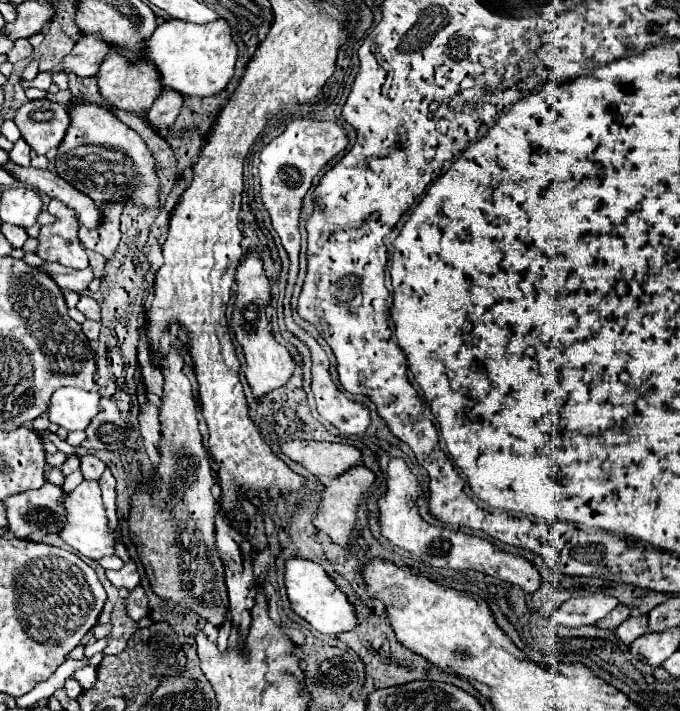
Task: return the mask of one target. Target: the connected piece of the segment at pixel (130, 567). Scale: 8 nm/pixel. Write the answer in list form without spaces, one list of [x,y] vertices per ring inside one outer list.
[[[128,561],[122,569],[118,571],[106,571],[106,577],[108,581],[114,585],[114,587],[124,587],[124,589],[134,589],[138,583],[140,583],[140,577],[138,577],[138,571],[136,571],[136,565],[132,561]]]

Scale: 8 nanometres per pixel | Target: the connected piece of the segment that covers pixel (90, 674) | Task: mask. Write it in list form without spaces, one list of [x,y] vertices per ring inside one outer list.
[[[88,665],[82,669],[75,671],[72,677],[81,684],[84,690],[88,690],[96,682],[96,675],[96,668]]]

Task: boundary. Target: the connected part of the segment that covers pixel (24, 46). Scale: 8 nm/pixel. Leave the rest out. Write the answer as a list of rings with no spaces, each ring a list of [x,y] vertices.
[[[18,39],[18,41],[14,43],[14,47],[6,53],[6,57],[8,57],[10,63],[16,63],[16,61],[20,61],[20,59],[28,59],[30,55],[32,55],[32,45],[30,45],[26,39]]]

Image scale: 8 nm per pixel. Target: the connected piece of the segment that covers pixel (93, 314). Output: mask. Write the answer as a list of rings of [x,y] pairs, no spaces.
[[[80,295],[80,301],[78,301],[78,311],[84,313],[86,319],[92,319],[92,321],[100,321],[100,305],[88,297],[88,295]]]

